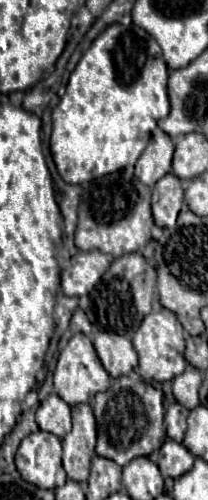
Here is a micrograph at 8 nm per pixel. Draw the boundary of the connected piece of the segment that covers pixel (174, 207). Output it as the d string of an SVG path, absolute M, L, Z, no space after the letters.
M168 173L156 183L154 191L156 191L156 201L152 203L154 223L158 227L174 227L178 211L184 203L184 187L180 179L174 173Z

